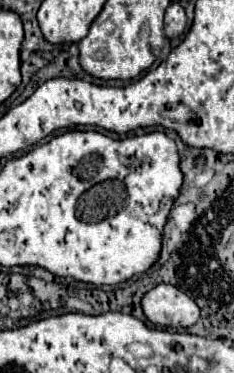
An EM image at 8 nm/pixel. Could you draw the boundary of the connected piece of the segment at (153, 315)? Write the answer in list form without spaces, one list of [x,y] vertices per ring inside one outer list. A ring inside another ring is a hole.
[[[158,284],[142,296],[144,316],[156,326],[188,328],[200,318],[196,302],[170,284]]]

